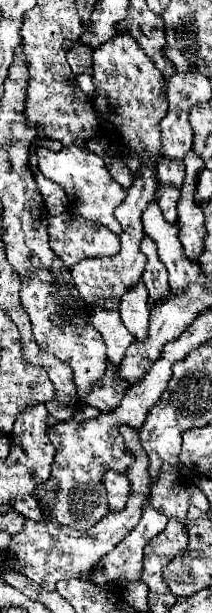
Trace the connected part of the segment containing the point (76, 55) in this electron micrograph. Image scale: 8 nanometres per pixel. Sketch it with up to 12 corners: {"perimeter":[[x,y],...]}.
{"perimeter":[[81,42],[69,50],[73,74],[93,74],[93,50]]}

